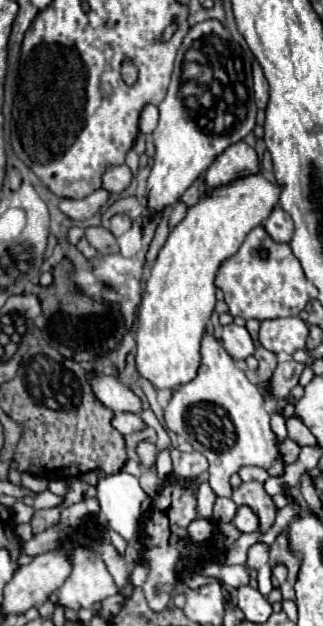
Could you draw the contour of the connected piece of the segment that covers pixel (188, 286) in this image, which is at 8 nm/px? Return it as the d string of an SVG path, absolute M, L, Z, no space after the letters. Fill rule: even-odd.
M262 174L242 178L224 188L214 188L206 196L202 196L198 204L188 208L184 220L170 232L166 244L160 248L160 254L150 270L150 276L142 292L138 326L136 326L136 370L142 378L150 380L150 384L156 390L178 388L182 384L188 384L196 376L202 360L200 340L216 304L214 276L218 272L218 266L226 258L234 256L240 244L244 242L246 234L254 226L260 226L270 216L270 210L278 202L278 194L280 188L274 182L266 180Z

